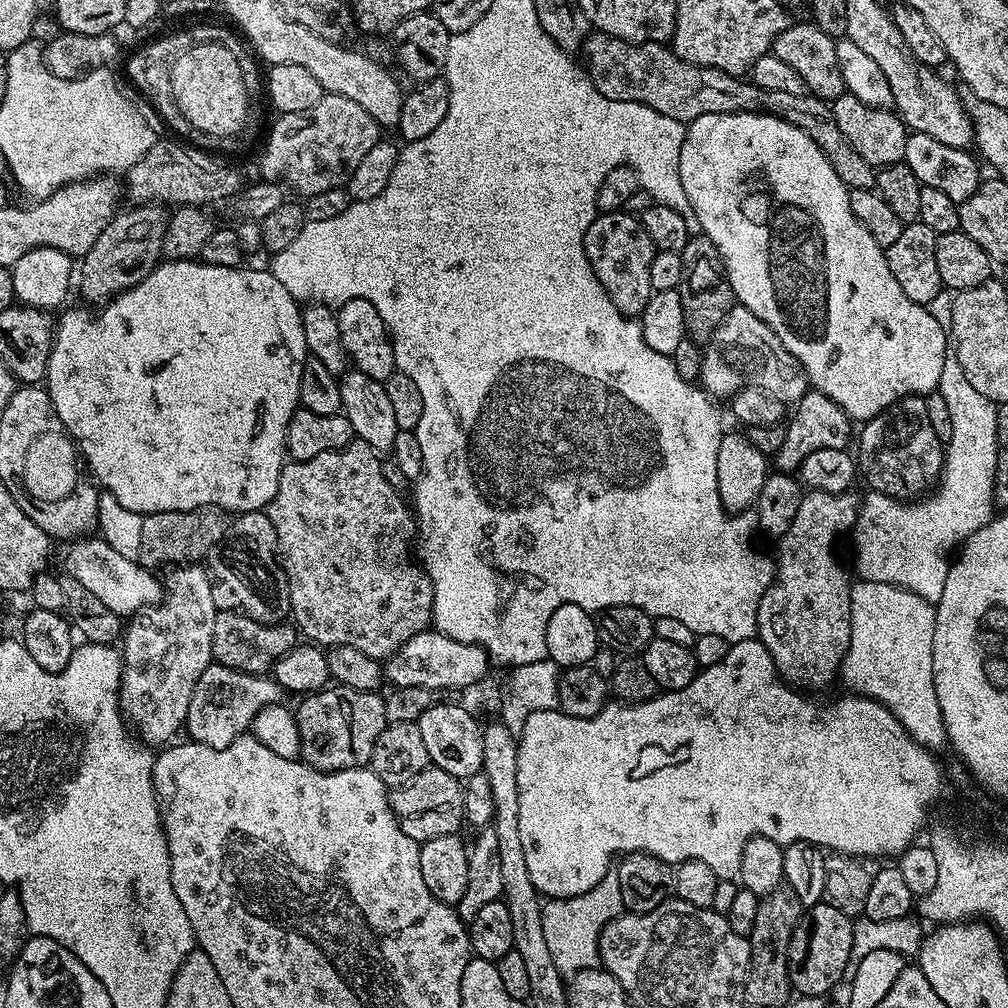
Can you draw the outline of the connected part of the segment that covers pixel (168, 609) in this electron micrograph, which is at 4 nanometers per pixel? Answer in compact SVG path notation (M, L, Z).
M199 563L172 566L165 572L168 573L162 576L160 603L133 612L122 636L124 648L122 647L120 669L120 706L139 739L149 746L167 745L173 739L171 736L184 728L190 708L190 694L194 694L194 686L198 686L202 670L206 670L206 666L213 663L212 635L214 618L218 611L214 594L210 591L212 583L207 571Z

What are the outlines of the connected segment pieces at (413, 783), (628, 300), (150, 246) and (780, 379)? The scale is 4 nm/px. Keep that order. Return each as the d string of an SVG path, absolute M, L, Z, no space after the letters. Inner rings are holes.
M429 766L422 774L414 774L410 782L401 784L391 797L392 812L396 815L398 826L406 838L414 838L418 842L430 838L442 838L459 833L465 827L464 817L465 785L455 776L446 774L446 770Z
M600 212L596 220L586 230L584 239L586 258L594 274L602 282L606 294L623 316L639 317L646 302L650 302L654 291L650 282L650 262L657 248L650 242L650 234L631 212Z
M158 203L126 208L117 211L106 230L98 234L98 242L94 242L94 246L90 246L90 250L79 261L78 292L80 288L89 305L103 306L120 293L138 286L138 282L155 270L164 256L162 238L166 238L169 209Z
M734 306L729 310L723 322L716 327L711 336L707 337L702 351L704 357L700 367L699 383L713 398L719 398L719 396L731 398L744 388L757 388L766 390L766 394L774 394L774 398L781 400L786 406L792 406L810 391L808 376L804 372L804 367L798 362L798 358L794 358L794 354L790 354L790 350L786 350L786 346L778 342L778 334L774 334L774 330L770 330L770 326L762 322L758 314L750 314L750 310L745 308Z

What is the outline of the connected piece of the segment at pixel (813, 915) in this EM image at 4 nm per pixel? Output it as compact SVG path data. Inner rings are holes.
M821 902L807 909L801 915L798 926L792 935L788 951L788 969L793 989L801 996L827 997L827 992L849 971L850 950L854 946L853 917L842 908L835 908L830 902Z

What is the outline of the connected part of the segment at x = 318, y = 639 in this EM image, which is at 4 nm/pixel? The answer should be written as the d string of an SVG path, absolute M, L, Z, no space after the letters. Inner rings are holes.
M355 438L338 450L326 450L326 454L317 454L315 458L309 460L292 460L285 463L284 469L280 471L278 494L274 494L274 498L269 502L266 515L272 523L270 531L278 534L278 563L284 570L284 577L290 590L291 619L305 641L328 648L354 646L354 650L362 650L362 654L370 654L373 660L383 661L393 656L410 638L414 638L414 634L425 631L432 624L434 602L432 580L427 572L417 567L414 560L412 565L412 560L408 557L408 551L411 548L413 551L418 529L409 501L407 504L400 496L403 495L394 486L390 486L386 474L382 474L382 460L378 453L366 442Z

